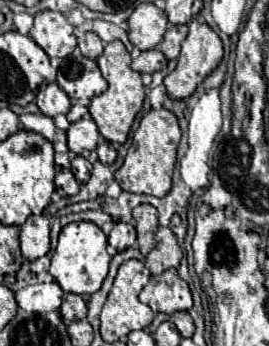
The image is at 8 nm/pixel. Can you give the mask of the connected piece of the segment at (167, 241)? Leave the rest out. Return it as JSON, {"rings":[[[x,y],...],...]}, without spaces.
{"rings":[[[157,228],[155,232],[155,248],[145,258],[145,266],[151,270],[151,274],[161,274],[169,268],[179,268],[181,262],[181,248],[177,244],[177,238],[171,228]]]}

